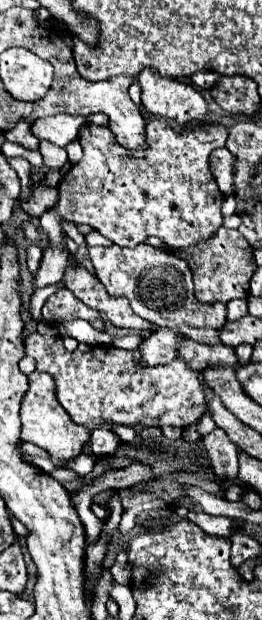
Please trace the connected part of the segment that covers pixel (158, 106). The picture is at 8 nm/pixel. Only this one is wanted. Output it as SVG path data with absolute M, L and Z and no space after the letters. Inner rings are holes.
M142 69L136 77L142 89L142 105L148 113L168 117L178 125L206 119L206 101L202 95L174 77L160 77L156 69Z

